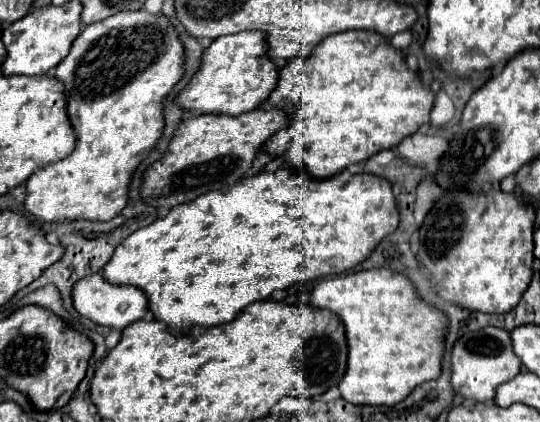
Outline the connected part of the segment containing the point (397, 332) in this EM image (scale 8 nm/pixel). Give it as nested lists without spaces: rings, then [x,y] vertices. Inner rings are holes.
[[[364,269],[320,279],[310,291],[312,309],[336,313],[346,329],[348,365],[338,383],[340,395],[352,405],[396,405],[410,391],[440,375],[446,317],[414,295],[414,285],[392,269]]]

